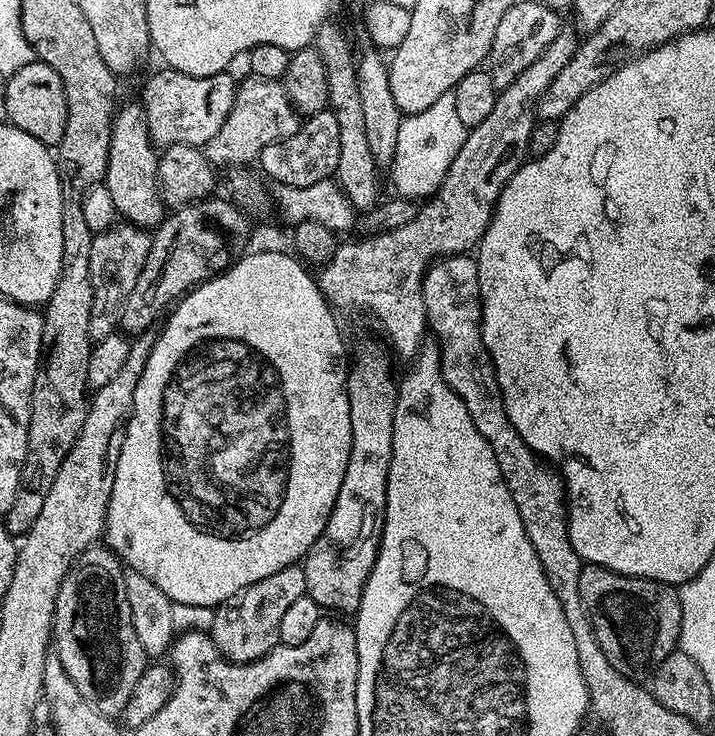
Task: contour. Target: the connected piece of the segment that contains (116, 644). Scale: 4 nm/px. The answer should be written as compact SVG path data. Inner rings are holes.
M107 546L84 551L66 574L56 599L54 654L66 666L70 682L104 716L119 717L138 678L142 678L146 657L138 634L130 622L130 602L126 602L125 569Z

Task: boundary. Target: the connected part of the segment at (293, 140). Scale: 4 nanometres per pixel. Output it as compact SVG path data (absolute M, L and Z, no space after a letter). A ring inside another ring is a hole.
M331 110L307 117L290 138L270 142L262 150L258 167L269 176L269 181L286 186L314 186L314 182L331 180L338 166L338 118Z

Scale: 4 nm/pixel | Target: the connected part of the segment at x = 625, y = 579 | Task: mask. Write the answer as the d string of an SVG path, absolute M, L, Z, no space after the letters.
M584 564L578 574L578 594L582 594L582 606L586 606L586 614L594 626L598 646L602 646L602 654L610 658L610 666L614 666L618 674L637 682L643 681L651 677L662 658L677 651L682 630L682 602L679 591L671 583L618 574L597 564Z

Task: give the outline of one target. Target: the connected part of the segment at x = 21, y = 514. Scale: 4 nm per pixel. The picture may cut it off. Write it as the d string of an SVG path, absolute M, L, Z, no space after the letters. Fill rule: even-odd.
M65 199L62 210L62 270L58 274L58 286L54 286L54 294L43 305L44 318L44 351L40 353L38 374L34 378L34 390L30 398L30 430L26 442L26 462L20 475L20 489L16 492L14 506L2 517L2 523L13 538L23 537L38 518L42 506L46 502L46 494L50 494L50 486L54 486L54 478L58 478L58 466L70 454L78 434L82 430L82 422L86 422L90 389L86 370L90 366L90 354L94 341L90 338L90 302L92 301L92 283L90 282L90 246L93 232L86 218L82 218L80 200Z

